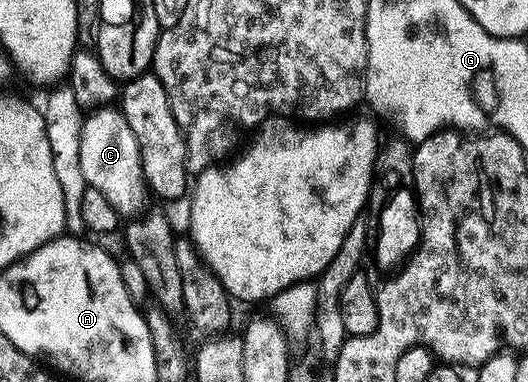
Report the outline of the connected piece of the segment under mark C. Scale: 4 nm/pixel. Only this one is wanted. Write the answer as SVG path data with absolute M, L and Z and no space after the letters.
M102 108L84 119L79 155L87 186L103 192L104 199L122 219L136 219L146 209L145 197L150 197L151 191L145 185L139 143L120 109Z

